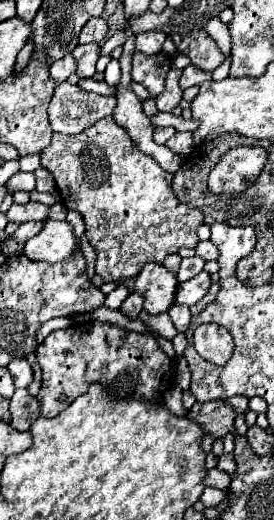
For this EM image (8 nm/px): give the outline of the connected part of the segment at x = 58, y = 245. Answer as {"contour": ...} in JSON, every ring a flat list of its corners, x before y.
{"contour":[[45,219,43,229,25,241,23,253,33,261,57,263,79,249,79,239,73,237,73,229,67,221]]}

